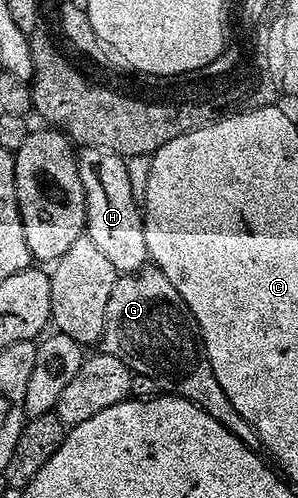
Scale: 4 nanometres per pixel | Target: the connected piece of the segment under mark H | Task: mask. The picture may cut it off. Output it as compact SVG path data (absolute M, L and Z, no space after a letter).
M83 146L77 152L81 186L85 186L87 227L85 235L113 262L116 273L138 272L148 267L149 257L145 246L143 212L140 201L133 198L133 186L129 186L127 161L118 152L107 148Z

